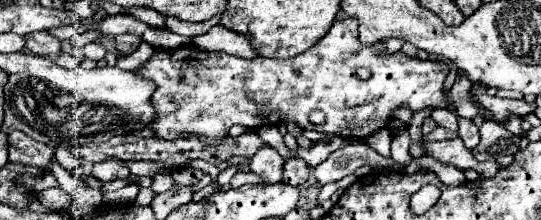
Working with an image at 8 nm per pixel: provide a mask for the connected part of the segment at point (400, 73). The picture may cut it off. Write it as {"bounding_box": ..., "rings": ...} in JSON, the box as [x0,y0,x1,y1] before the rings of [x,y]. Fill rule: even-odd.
{"bounding_box":[135,18,455,144],"rings":[[[357,18],[335,20],[329,32],[317,44],[313,44],[307,52],[285,60],[265,56],[261,58],[257,52],[253,58],[237,58],[225,52],[205,52],[189,44],[173,50],[155,48],[153,56],[135,70],[135,74],[153,80],[157,86],[153,92],[153,108],[157,108],[157,120],[153,120],[153,124],[147,128],[151,128],[155,136],[167,140],[173,140],[181,134],[197,134],[205,144],[217,144],[223,136],[227,136],[227,130],[233,125],[247,128],[279,126],[287,120],[297,122],[297,126],[303,130],[337,134],[345,138],[367,138],[379,128],[385,128],[389,124],[391,112],[399,106],[409,106],[415,112],[423,108],[455,110],[455,104],[449,98],[443,100],[441,94],[447,72],[449,66],[445,62],[409,58],[403,52],[387,54],[385,42],[369,46],[361,44],[357,38]],[[359,68],[367,68],[371,72],[369,80],[361,80],[357,76]],[[315,110],[325,114],[323,124],[309,122],[309,114]]]}

